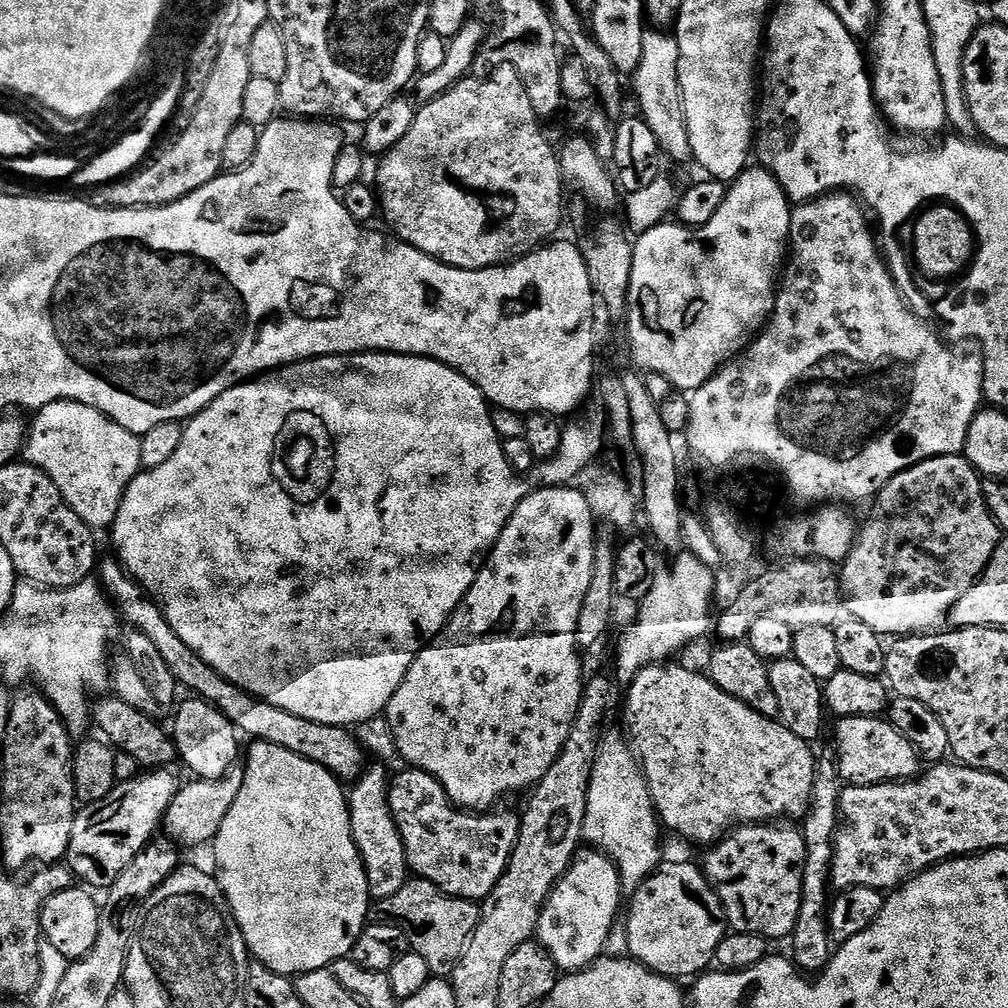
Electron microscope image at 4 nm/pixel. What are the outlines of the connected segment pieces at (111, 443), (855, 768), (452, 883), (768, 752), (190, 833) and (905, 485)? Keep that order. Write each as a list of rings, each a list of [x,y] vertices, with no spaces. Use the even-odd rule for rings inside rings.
[[[56,400],[54,403],[47,404],[44,408],[39,409],[35,413],[35,416],[36,418],[33,424],[30,424],[30,429],[26,436],[24,451],[25,461],[42,469],[47,476],[50,477],[54,484],[58,486],[59,492],[62,494],[67,504],[71,506],[71,509],[74,510],[84,522],[90,525],[92,529],[101,530],[100,528],[108,527],[109,529],[113,527],[118,514],[118,506],[123,503],[125,490],[128,488],[129,482],[138,476],[142,470],[140,437],[133,434],[132,431],[126,430],[125,427],[118,426],[116,422],[108,416],[102,415],[102,413],[95,410],[95,408],[86,406],[84,403],[76,403],[73,400]]]
[[[880,716],[839,717],[836,723],[836,750],[840,779],[854,788],[869,788],[875,784],[911,780],[921,771],[922,761],[914,746]]]
[[[409,767],[408,772],[400,772],[391,777],[388,785],[388,805],[396,823],[398,834],[402,836],[409,869],[419,879],[436,884],[447,896],[457,896],[463,900],[483,902],[494,890],[498,878],[506,870],[512,857],[514,846],[520,833],[520,816],[512,812],[489,810],[483,814],[461,810],[455,807],[442,786],[430,774]]]
[[[665,662],[663,664],[652,664],[649,668],[643,668],[630,685],[630,696],[626,698],[626,707],[622,716],[628,719],[628,732],[630,743],[638,753],[642,761],[644,777],[648,783],[648,789],[652,795],[652,804],[656,808],[656,815],[663,827],[672,832],[677,832],[684,840],[689,840],[692,844],[704,844],[712,846],[724,839],[737,827],[750,824],[762,824],[765,822],[780,822],[783,816],[798,816],[804,818],[808,815],[812,800],[812,787],[816,772],[817,757],[812,756],[813,745],[809,741],[798,738],[779,719],[771,716],[763,716],[750,706],[738,702],[738,698],[730,698],[717,684],[712,681],[712,677],[703,671],[695,672],[692,668],[683,668],[677,662]]]
[[[237,766],[231,768],[221,780],[196,778],[191,781],[193,784],[185,783],[174,802],[170,802],[168,812],[164,816],[163,835],[168,835],[169,837],[165,837],[181,849],[196,848],[199,844],[211,845],[222,822],[226,822],[226,814],[230,814],[230,806],[234,806],[234,798],[238,798],[238,790],[242,790],[243,777],[243,767]]]
[[[963,454],[931,456],[930,459],[918,462],[906,470],[902,470],[894,478],[890,478],[890,482],[886,482],[883,490],[876,493],[870,507],[872,507],[872,513],[869,514],[864,529],[862,527],[859,529],[858,539],[852,545],[852,552],[847,560],[843,561],[838,572],[840,591],[843,603],[846,605],[847,615],[858,622],[866,622],[866,626],[870,626],[870,630],[874,630],[881,638],[889,638],[888,636],[903,638],[935,633],[947,621],[949,610],[966,594],[966,590],[970,590],[970,586],[980,579],[980,575],[986,570],[988,563],[991,562],[992,555],[996,553],[996,548],[1002,539],[1002,529],[996,525],[990,510],[986,506],[984,484],[980,473],[972,467],[967,456]]]

